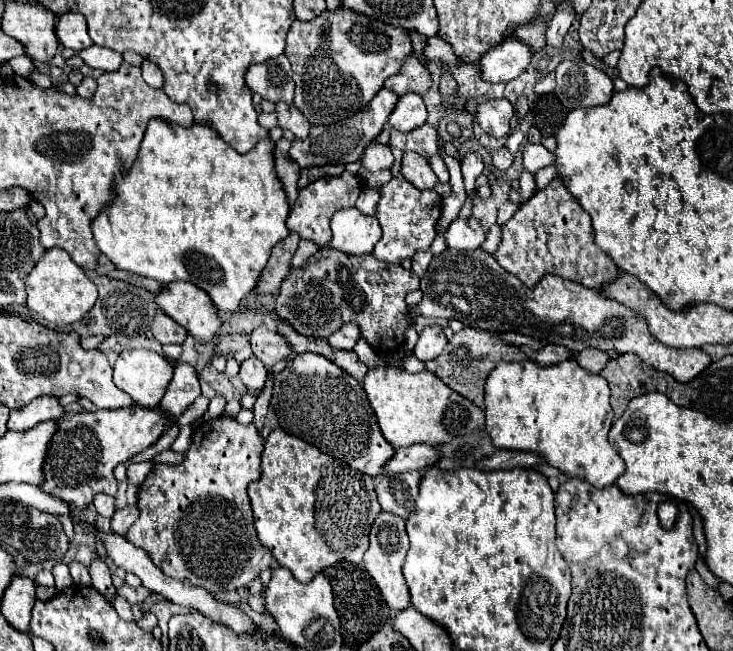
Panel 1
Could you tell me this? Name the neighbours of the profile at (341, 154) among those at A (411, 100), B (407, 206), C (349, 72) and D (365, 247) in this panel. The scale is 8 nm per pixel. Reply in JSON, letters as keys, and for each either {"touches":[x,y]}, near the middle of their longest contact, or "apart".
{"A":{"touches":[392,110]},"B":"apart","C":{"touches":[351,115]},"D":"apart"}

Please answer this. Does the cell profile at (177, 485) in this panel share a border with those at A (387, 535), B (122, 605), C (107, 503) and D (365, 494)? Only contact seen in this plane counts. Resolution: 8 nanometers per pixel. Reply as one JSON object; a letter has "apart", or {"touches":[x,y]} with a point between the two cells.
{"A":"apart","B":"apart","C":"apart","D":{"touches":[251,507]}}

